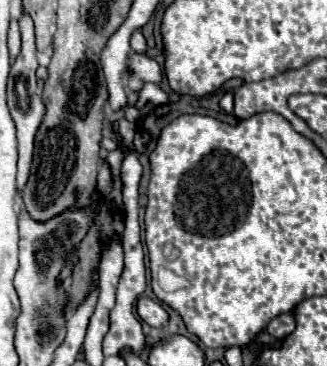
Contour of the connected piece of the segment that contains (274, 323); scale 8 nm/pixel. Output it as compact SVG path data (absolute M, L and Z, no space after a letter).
M288 311L288 313L282 313L268 323L268 333L274 335L276 339L284 339L294 331L294 327L296 327L294 311Z

